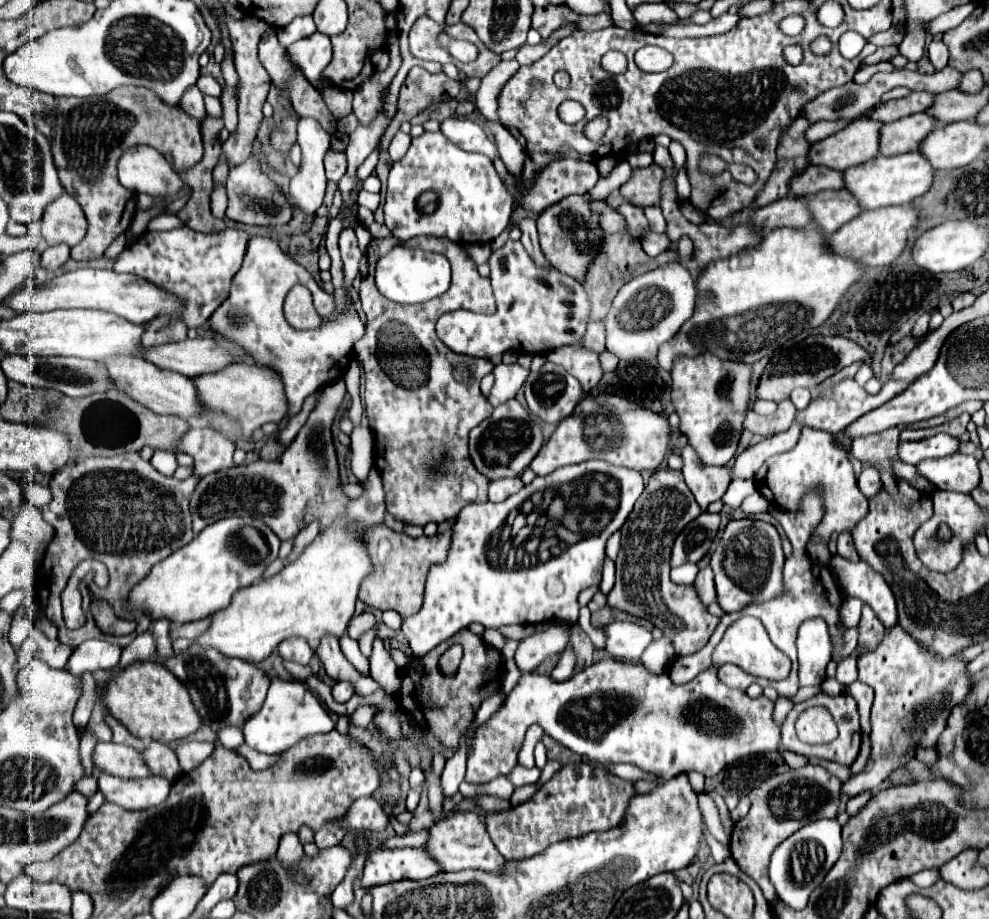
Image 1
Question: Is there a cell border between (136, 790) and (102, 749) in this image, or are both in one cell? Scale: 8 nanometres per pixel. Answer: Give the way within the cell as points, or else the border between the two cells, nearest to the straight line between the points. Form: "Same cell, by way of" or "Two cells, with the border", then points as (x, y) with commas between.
Two cells, with the border (97, 773), (102, 771), (103, 773), (108, 773), (109, 775), (120, 777), (120, 780), (146, 780), (146, 778), (152, 776)

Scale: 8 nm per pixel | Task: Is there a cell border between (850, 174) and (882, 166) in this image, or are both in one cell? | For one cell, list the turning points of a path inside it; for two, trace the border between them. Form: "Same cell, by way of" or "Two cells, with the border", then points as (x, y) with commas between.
Same cell, by way of (867, 174)

